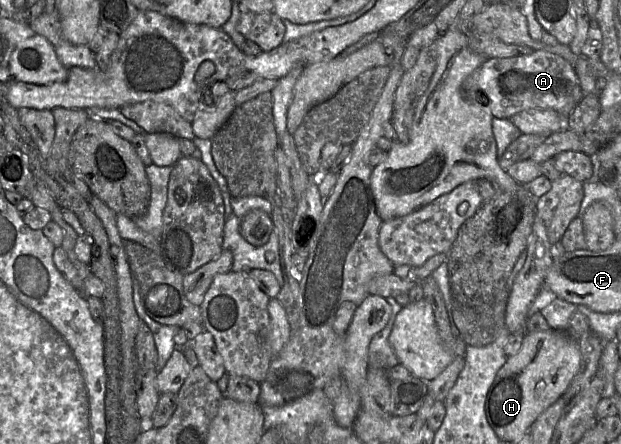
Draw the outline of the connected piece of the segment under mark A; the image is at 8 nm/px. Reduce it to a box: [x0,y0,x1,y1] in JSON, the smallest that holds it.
[463,50,584,119]

